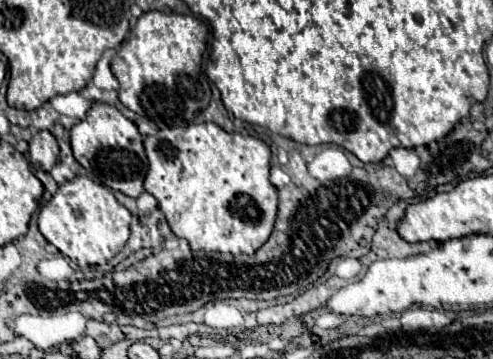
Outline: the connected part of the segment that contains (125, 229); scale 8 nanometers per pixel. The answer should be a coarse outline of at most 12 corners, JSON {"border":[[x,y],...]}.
{"border":[[78,175],[40,209],[40,233],[80,267],[104,265],[132,215]]}

